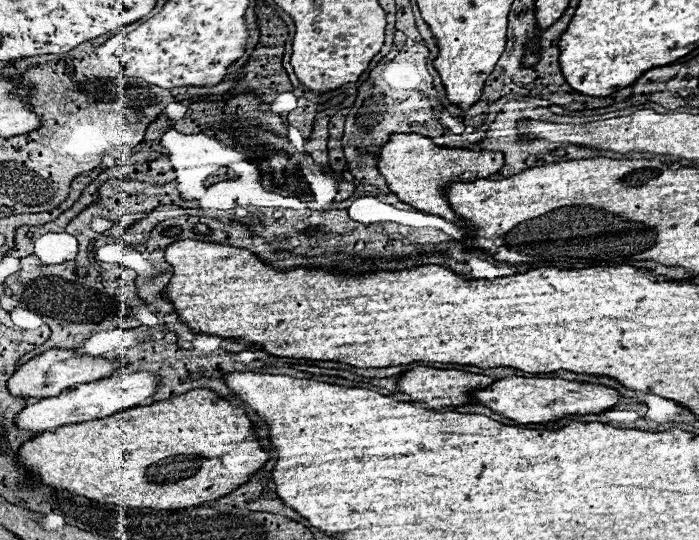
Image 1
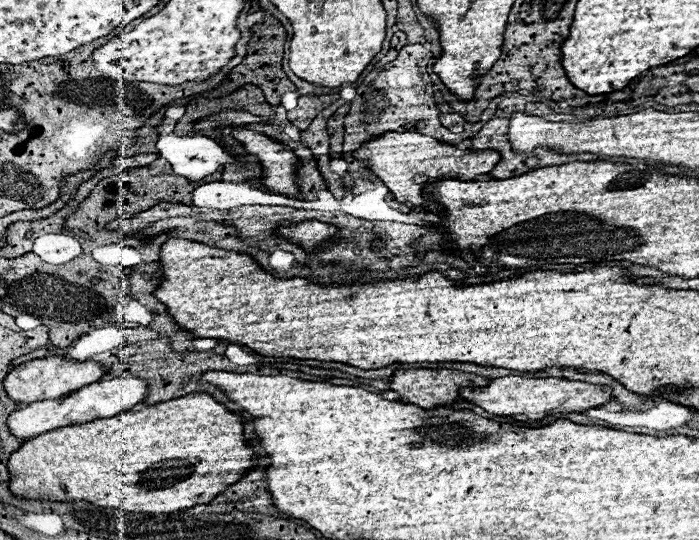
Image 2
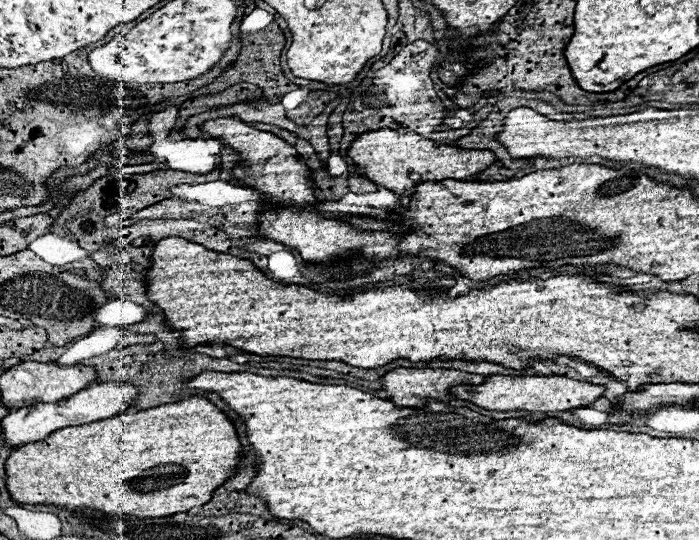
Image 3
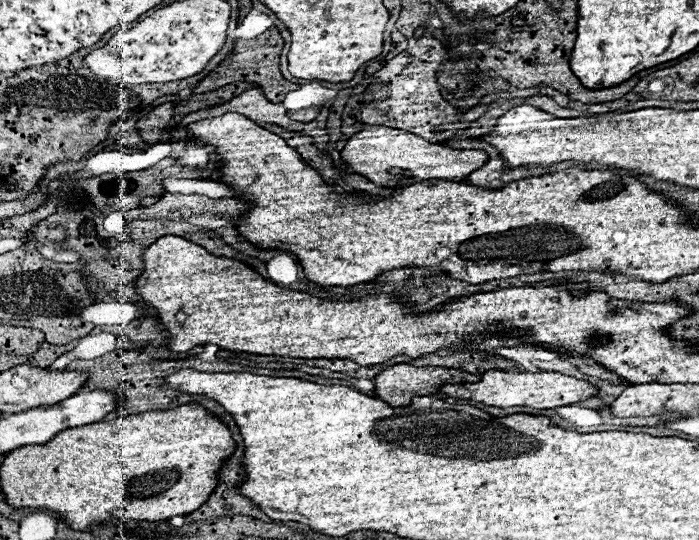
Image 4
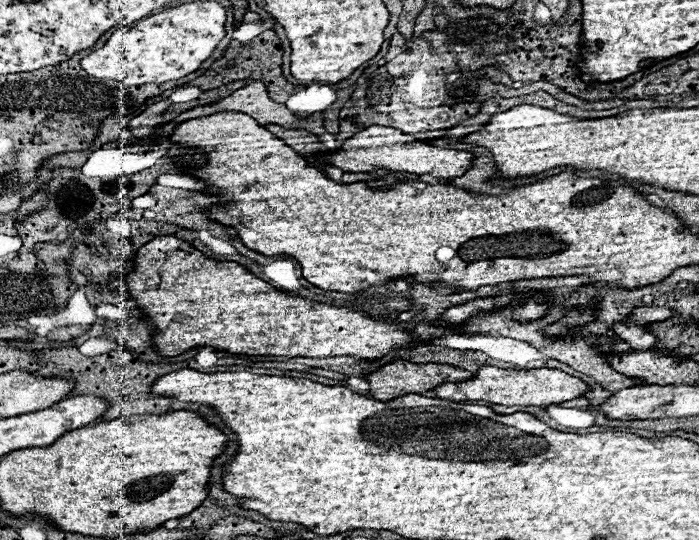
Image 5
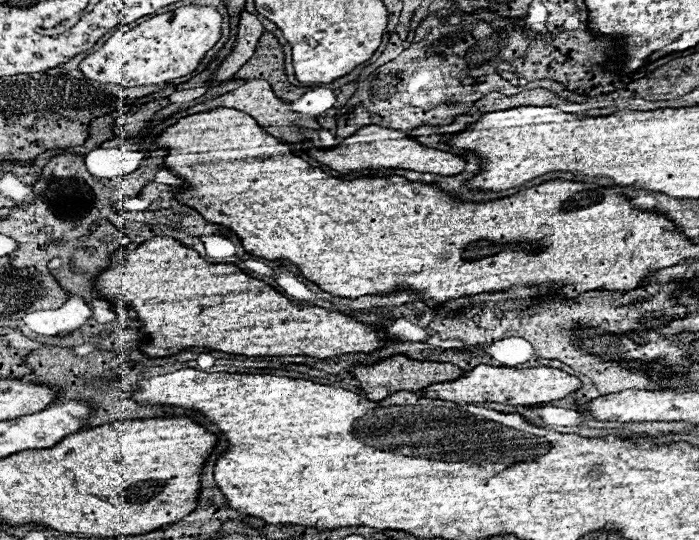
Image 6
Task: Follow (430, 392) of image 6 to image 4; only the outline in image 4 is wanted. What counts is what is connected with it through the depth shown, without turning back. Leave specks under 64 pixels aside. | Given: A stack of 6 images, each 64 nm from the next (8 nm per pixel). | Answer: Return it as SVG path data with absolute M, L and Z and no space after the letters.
M488 370L482 374L480 382L476 384L446 384L440 390L448 398L458 400L474 400L482 402L484 406L496 406L496 408L512 408L512 406L528 406L536 410L552 410L560 406L570 406L576 402L584 402L598 394L598 388L576 380L566 374L558 372L502 372L502 370Z

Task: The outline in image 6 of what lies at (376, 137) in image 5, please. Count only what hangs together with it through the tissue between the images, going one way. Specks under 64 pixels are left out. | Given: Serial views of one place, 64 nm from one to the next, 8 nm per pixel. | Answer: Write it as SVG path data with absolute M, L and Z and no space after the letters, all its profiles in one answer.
M376 124L364 126L360 128L356 134L352 134L350 138L344 138L340 146L330 148L330 150L322 150L322 164L342 172L342 174L350 174L356 170L378 170L378 168L400 168L400 170L414 170L420 174L438 174L438 176L456 176L460 172L464 172L466 168L466 160L464 156L452 154L452 152L442 152L442 150L434 150L434 148L426 148L422 144L418 144L416 140L412 140L408 134L400 132L400 130L390 130L390 128L382 128Z

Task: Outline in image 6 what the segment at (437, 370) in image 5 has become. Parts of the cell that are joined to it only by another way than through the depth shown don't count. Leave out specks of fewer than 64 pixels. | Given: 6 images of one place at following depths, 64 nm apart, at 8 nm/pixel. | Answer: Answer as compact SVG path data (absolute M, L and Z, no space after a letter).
M396 354L384 362L378 362L374 366L356 366L354 376L358 382L362 382L362 392L368 400L384 400L386 396L406 390L406 392L418 392L424 390L426 386L438 384L438 382L448 382L448 380L456 380L464 374L462 368L454 366L454 364L442 364L442 362L418 362L418 360L410 360L402 354Z

